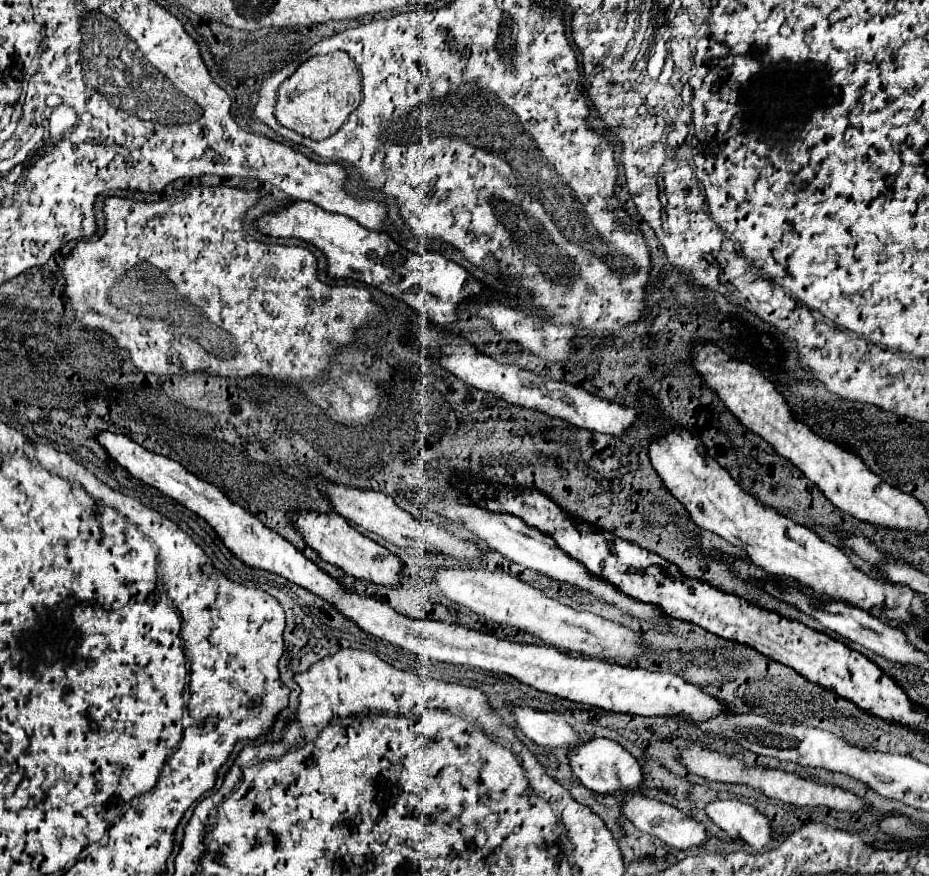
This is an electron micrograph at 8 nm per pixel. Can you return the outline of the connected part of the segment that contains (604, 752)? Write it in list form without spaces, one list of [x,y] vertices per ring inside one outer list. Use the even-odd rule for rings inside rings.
[[[593,738],[579,748],[569,752],[573,774],[581,780],[581,784],[597,794],[621,794],[621,792],[639,792],[643,784],[643,772],[639,760],[635,760],[623,746],[609,738]]]

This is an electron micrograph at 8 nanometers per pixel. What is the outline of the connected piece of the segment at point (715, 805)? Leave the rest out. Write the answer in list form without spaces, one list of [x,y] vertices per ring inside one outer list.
[[[739,800],[711,802],[707,806],[707,816],[731,838],[743,840],[755,852],[761,852],[761,848],[773,844],[769,818],[749,804],[743,804]]]

